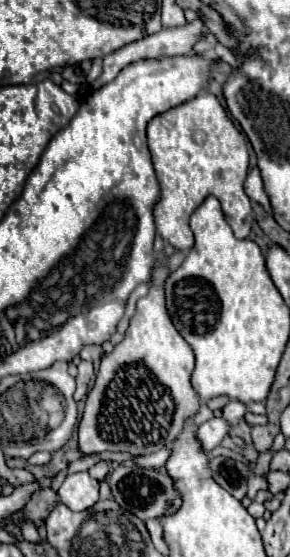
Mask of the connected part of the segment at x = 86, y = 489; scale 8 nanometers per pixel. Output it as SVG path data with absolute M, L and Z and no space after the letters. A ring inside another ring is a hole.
M88 472L70 474L58 488L58 500L74 512L92 508L98 502L98 480Z

